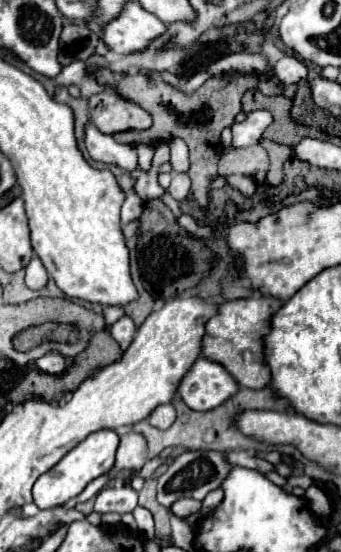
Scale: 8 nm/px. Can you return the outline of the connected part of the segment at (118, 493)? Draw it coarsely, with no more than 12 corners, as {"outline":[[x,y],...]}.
{"outline":[[130,486],[96,494],[94,510],[126,514],[136,508],[138,494]]}

